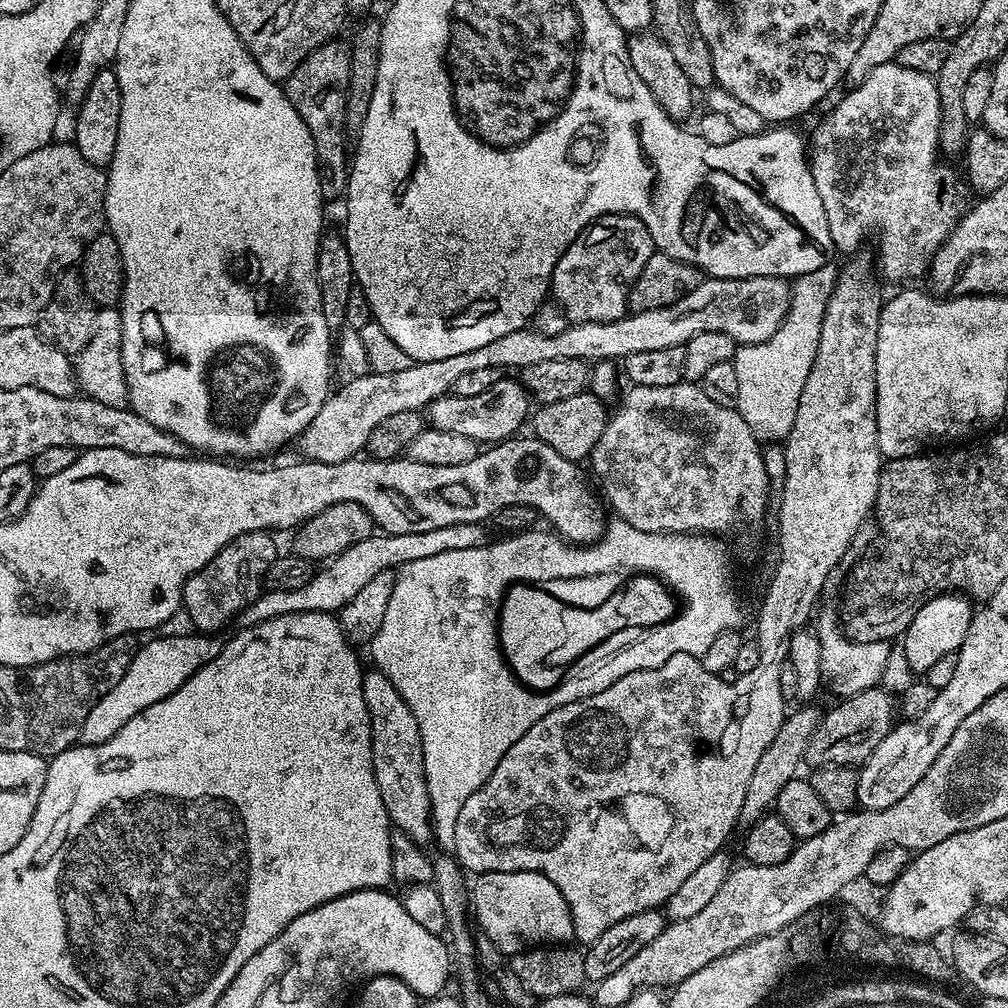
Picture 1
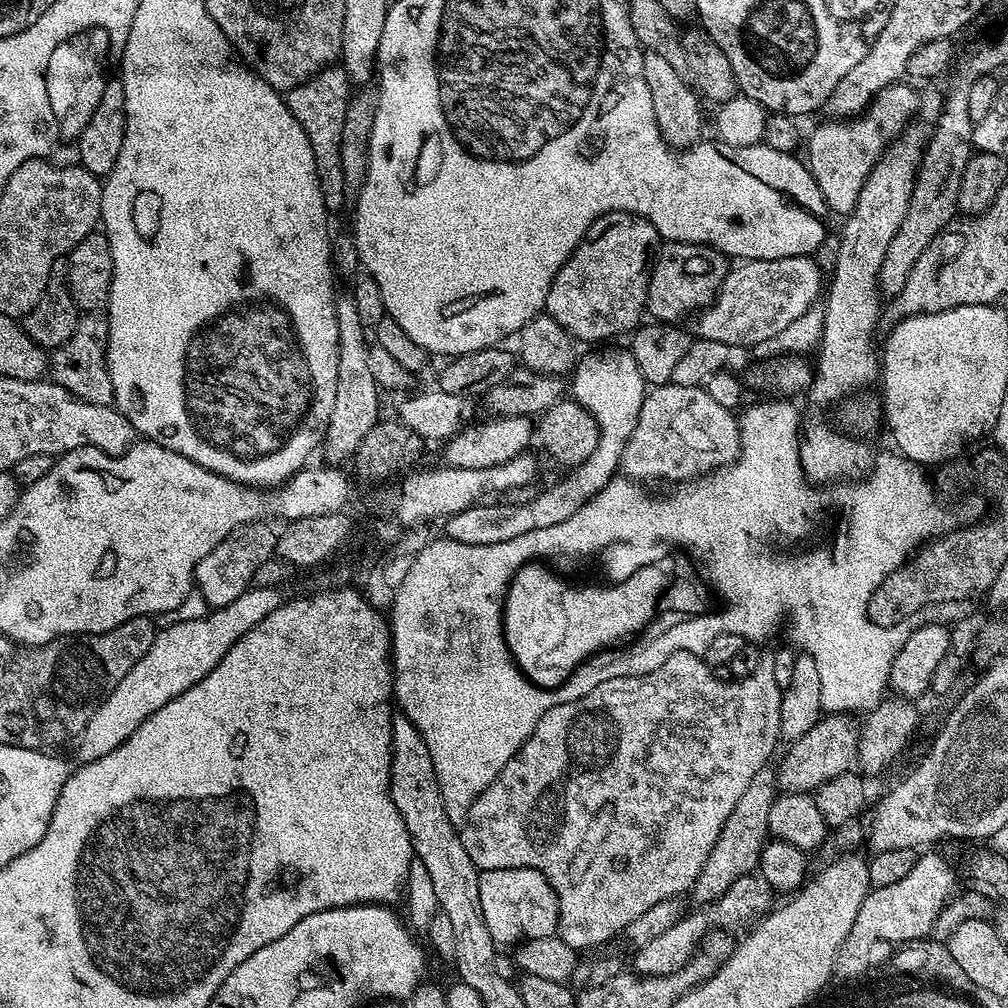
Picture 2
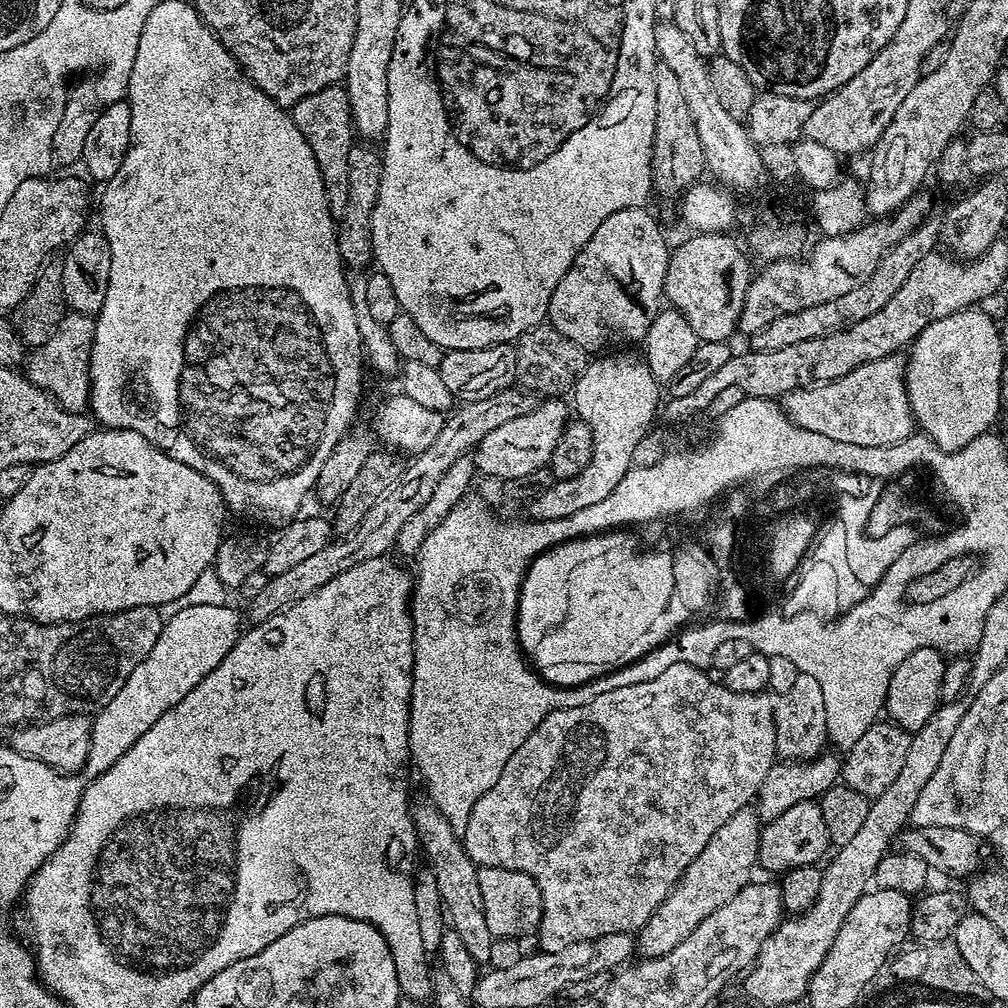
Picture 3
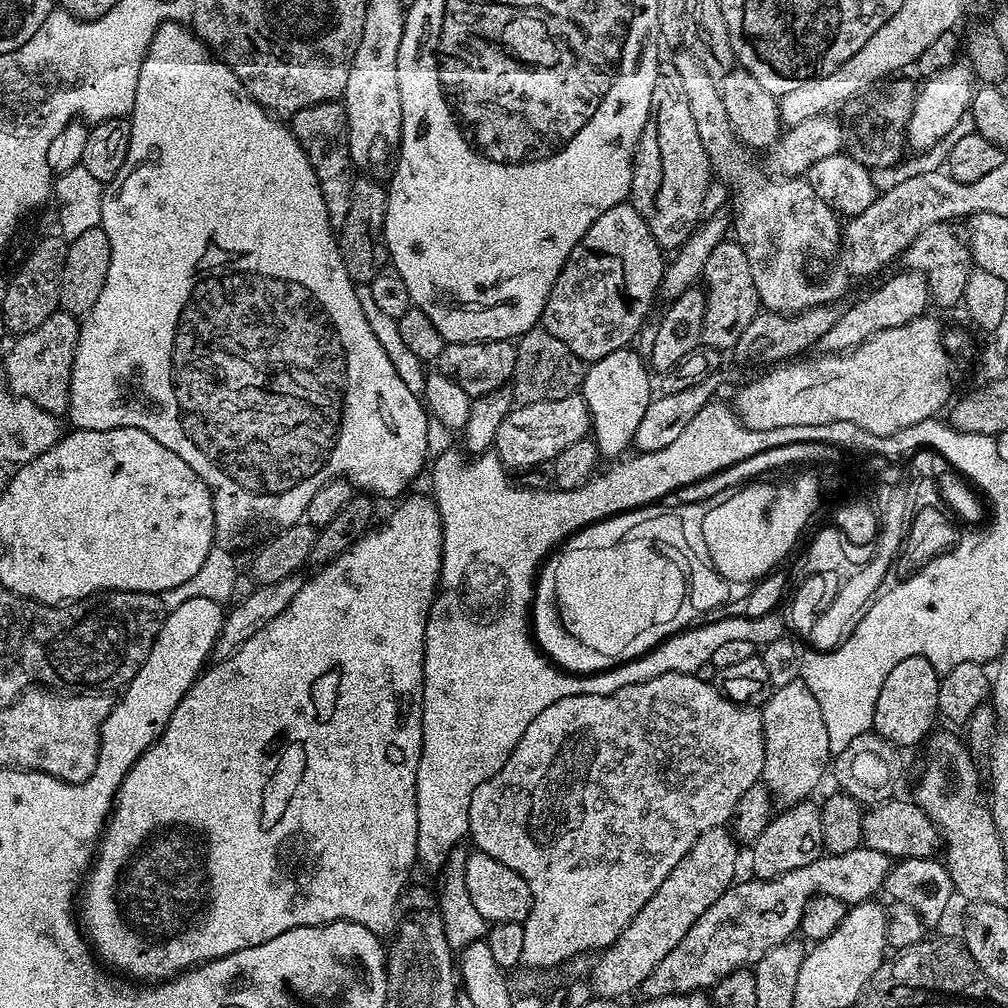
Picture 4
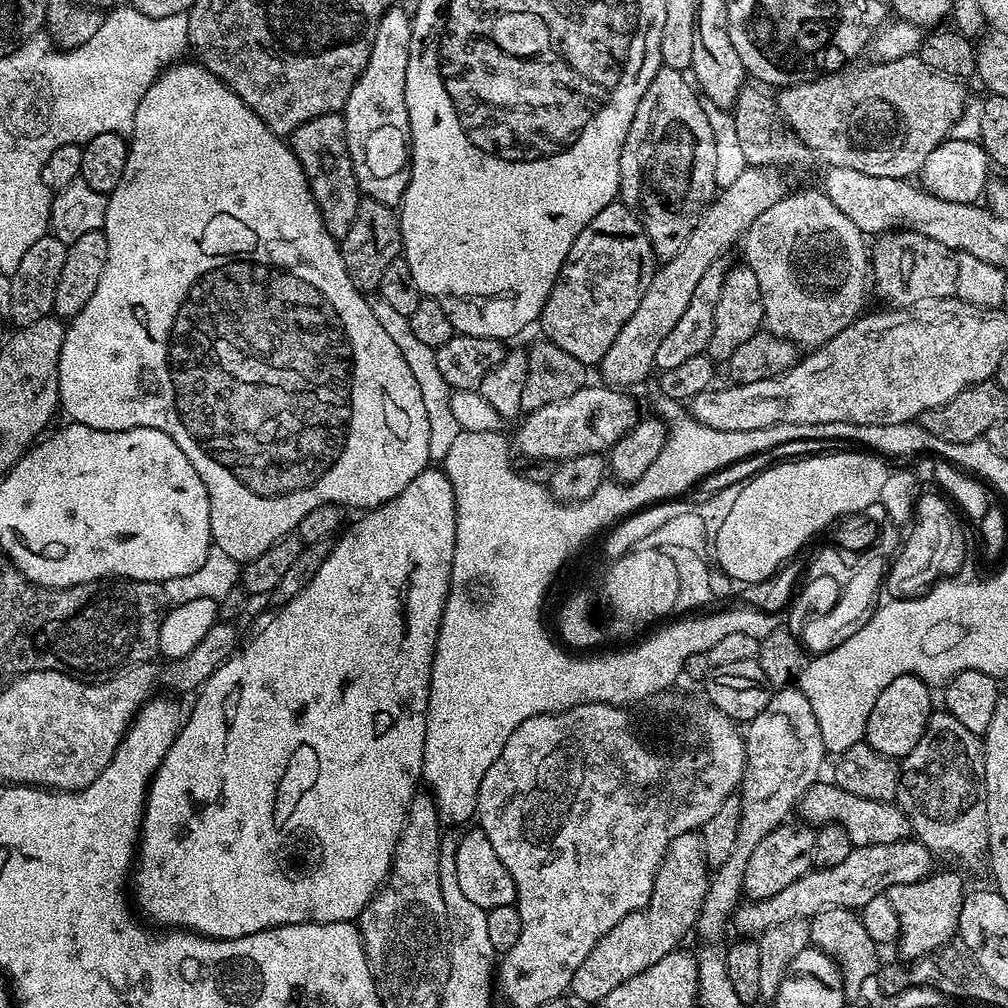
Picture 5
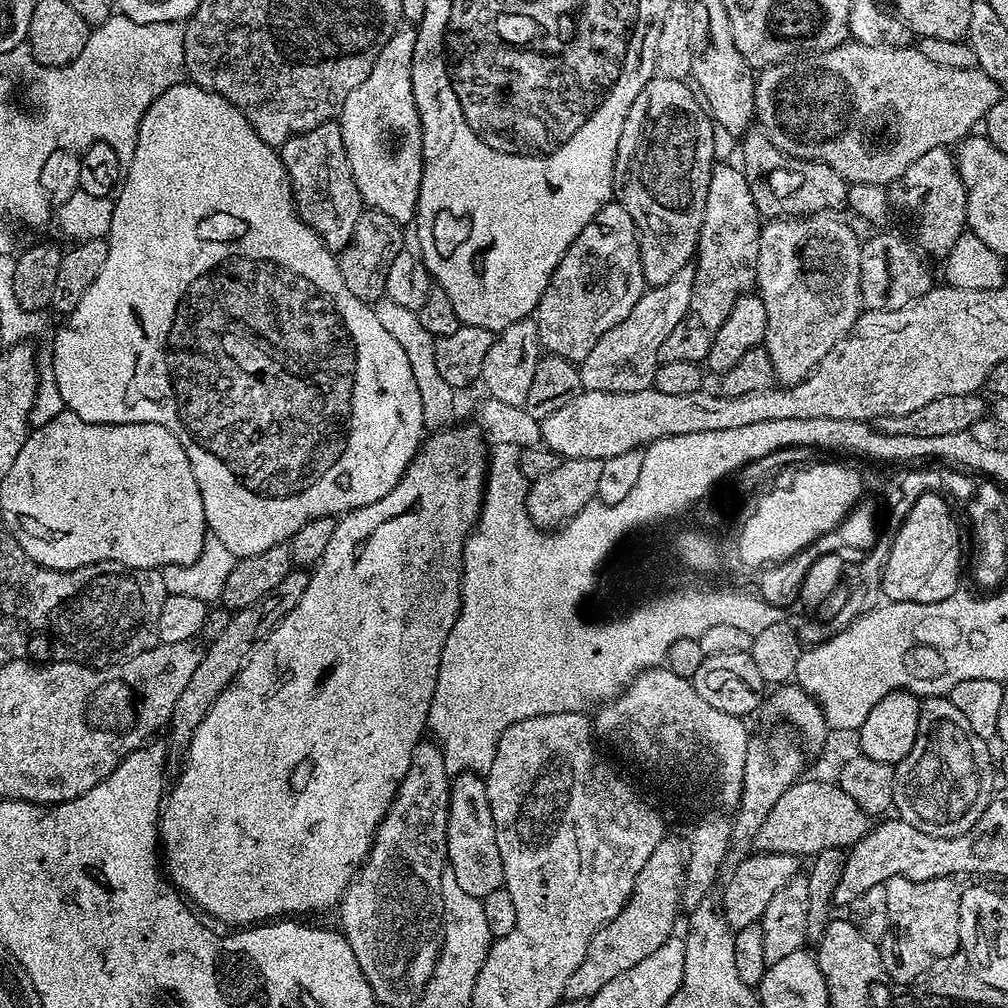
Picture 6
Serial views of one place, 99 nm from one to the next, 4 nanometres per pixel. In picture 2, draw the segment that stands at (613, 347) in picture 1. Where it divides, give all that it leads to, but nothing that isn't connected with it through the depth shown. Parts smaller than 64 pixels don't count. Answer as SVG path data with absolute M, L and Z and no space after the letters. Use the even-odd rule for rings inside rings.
M791 256L773 260L745 260L729 271L716 300L695 317L695 335L728 345L729 349L767 345L790 322L802 318L821 299L822 271L812 256Z

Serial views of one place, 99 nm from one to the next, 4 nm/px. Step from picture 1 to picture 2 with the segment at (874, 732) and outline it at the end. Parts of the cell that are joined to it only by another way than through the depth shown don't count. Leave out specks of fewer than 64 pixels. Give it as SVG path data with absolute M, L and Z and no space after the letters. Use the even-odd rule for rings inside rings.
M824 714L820 721L800 740L793 740L787 745L780 765L775 765L776 786L781 793L807 792L815 794L830 778L838 778L838 774L849 771L855 765L858 750L860 729L857 721L848 714Z

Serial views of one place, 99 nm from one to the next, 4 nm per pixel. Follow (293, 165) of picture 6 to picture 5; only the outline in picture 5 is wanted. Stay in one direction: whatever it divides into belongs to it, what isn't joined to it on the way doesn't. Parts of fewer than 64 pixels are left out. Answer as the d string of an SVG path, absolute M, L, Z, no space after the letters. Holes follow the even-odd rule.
M331 112L322 114L310 122L302 122L302 126L298 126L298 130L292 132L290 147L306 174L312 197L322 214L326 230L330 230L332 237L340 242L350 230L362 199L352 159L348 157L348 139L343 115Z

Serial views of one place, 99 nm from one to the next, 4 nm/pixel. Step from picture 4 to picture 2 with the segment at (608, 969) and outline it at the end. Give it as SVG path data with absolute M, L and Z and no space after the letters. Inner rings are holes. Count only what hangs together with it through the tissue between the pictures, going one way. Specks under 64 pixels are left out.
M771 767L758 770L758 774L754 774L754 782L746 786L746 794L742 794L734 810L730 810L730 818L726 818L726 826L722 826L722 834L718 834L718 842L714 842L714 850L706 858L691 889L690 896L697 900L697 905L713 904L722 898L722 894L726 894L726 890L730 890L730 886L734 886L734 882L738 882L738 878L751 876L757 871L760 855L770 836L770 806L777 795L775 771Z

